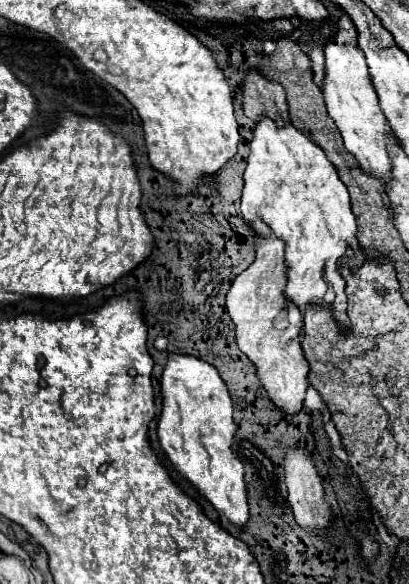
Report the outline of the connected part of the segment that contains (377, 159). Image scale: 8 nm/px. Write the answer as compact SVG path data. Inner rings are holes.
M350 18L338 20L336 36L326 44L326 76L324 76L324 102L328 108L328 116L334 120L336 128L344 138L346 150L358 160L364 172L382 180L384 184L392 178L392 164L386 152L386 116L378 104L376 90L372 86L372 78L364 60L362 50L358 48L358 32Z

